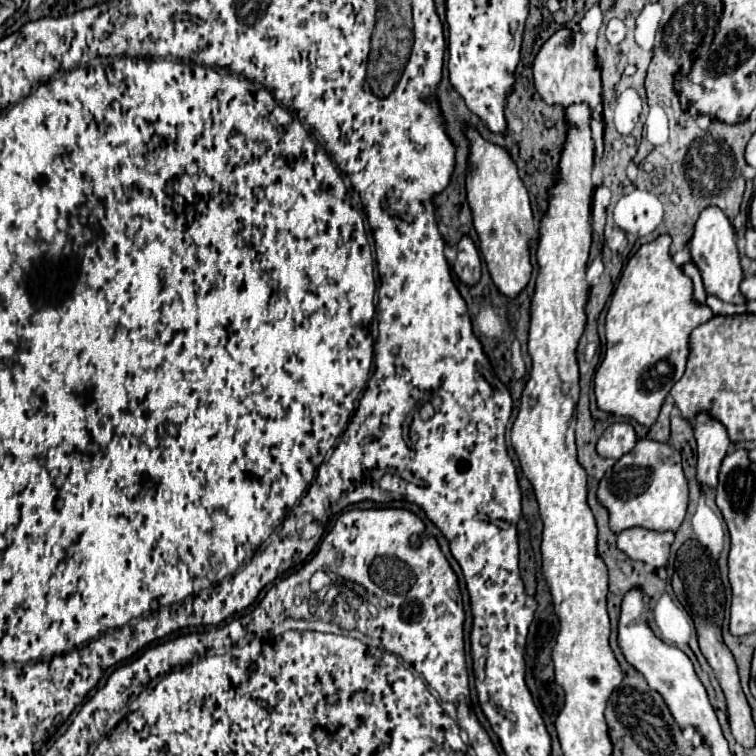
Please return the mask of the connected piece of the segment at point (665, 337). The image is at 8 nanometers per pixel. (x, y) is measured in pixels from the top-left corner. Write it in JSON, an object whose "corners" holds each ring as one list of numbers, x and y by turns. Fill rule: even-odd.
{"corners":[[660,235,656,241,642,245,626,263,606,313,606,355,594,377,594,393,598,387,598,407,602,411,630,417,646,427,656,421,672,385,684,375,690,355,690,333,714,317,708,305,694,301,692,279,672,261,670,243,668,235]]}

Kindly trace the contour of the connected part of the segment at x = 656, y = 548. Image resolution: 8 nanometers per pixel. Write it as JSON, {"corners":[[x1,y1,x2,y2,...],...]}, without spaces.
{"corners":[[630,527,618,535,618,549,622,549,630,559,644,561,652,567,662,567,668,561,672,541,674,541,672,531]]}

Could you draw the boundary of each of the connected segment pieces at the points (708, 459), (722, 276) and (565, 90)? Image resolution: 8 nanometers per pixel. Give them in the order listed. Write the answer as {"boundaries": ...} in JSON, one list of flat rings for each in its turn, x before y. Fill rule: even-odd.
{"boundaries":[[[700,413,694,419,694,435,698,441,698,483,702,489,716,487,720,463,730,447,726,429,706,413]],[[706,207,700,213,692,241,690,241,690,253,702,273,706,293,716,295,718,299,722,299,726,303,734,303,734,305,746,303,744,295,740,293,740,281,744,279,744,275,742,275,742,267,740,267,740,255,738,255,738,247,736,247,734,229,722,209]],[[560,29,556,31,544,45,542,49,538,51,536,59,534,59,534,85,538,89,538,93,542,95,542,99,550,105,564,105,564,107,570,107,574,103,588,103,590,109,594,109,600,101,602,101,602,83,600,83,600,65,598,65,598,57,596,53,588,47,586,39,582,33,574,33,570,29]]]}

